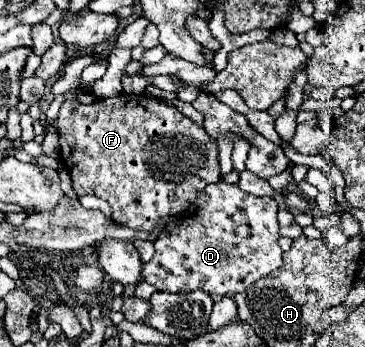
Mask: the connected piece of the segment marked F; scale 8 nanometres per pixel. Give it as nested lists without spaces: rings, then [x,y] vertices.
[[[120,95],[100,99],[92,105],[80,101],[64,101],[58,113],[60,135],[60,159],[68,167],[74,191],[82,195],[96,195],[110,203],[112,221],[126,225],[134,231],[152,233],[158,219],[166,215],[178,215],[196,199],[198,191],[206,185],[220,181],[218,149],[214,139],[200,129],[192,119],[182,115],[176,107],[144,95]]]

